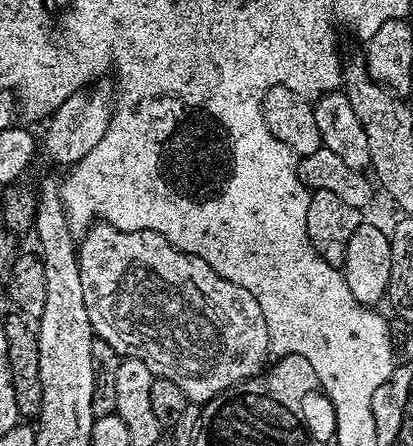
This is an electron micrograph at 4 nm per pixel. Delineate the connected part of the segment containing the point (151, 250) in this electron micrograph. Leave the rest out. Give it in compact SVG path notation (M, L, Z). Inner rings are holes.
M102 221L87 228L77 250L81 269L81 289L85 292L85 310L89 313L91 330L98 338L108 343L120 357L145 361L145 365L149 365L149 369L155 376L173 381L173 385L177 385L184 391L192 404L207 403L213 396L228 391L233 385L242 383L244 379L252 379L264 370L265 364L268 362L267 355L269 356L271 338L267 332L265 317L261 313L261 305L257 305L257 301L253 297L253 293L249 293L249 289L241 289L241 285L233 285L233 281L225 281L225 277L221 277L205 261L201 261L201 257L197 257L190 251L182 251L181 248L174 247L168 239L161 237L161 233L122 231Z

